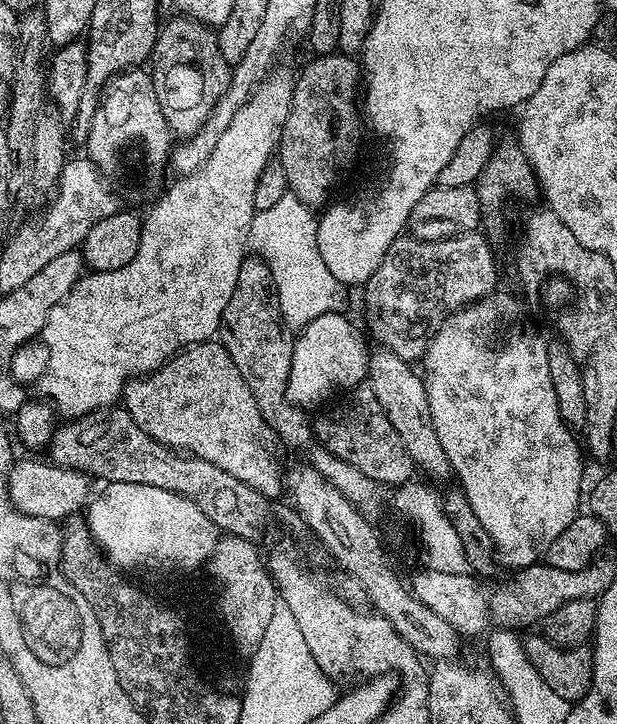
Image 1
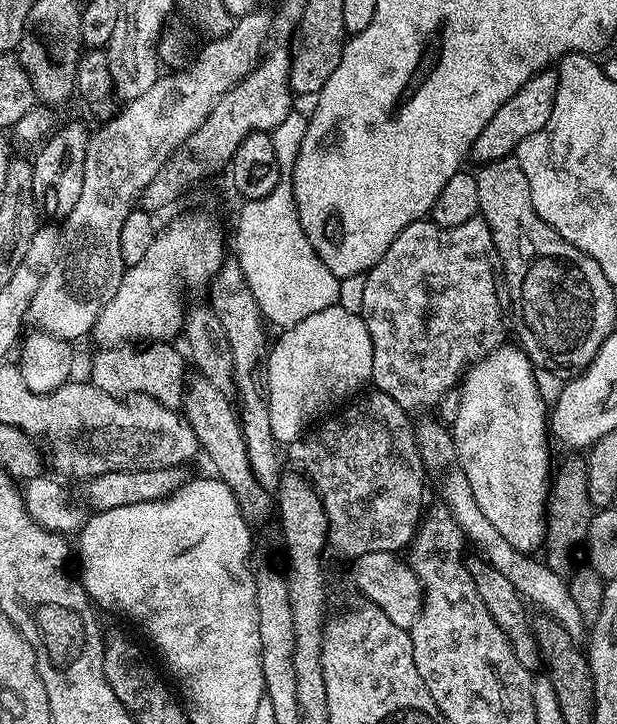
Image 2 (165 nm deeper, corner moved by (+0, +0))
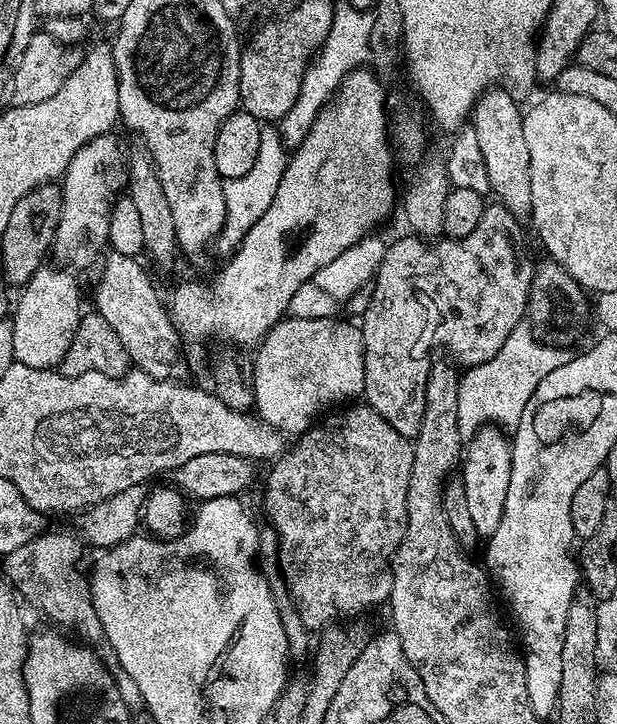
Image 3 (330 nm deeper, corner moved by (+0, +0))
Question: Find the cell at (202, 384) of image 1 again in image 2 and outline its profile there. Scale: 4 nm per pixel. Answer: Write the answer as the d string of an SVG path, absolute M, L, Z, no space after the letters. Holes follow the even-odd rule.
M125 342L119 346L104 346L99 349L100 353L97 354L96 357L92 360L92 376L90 376L90 382L95 386L98 390L102 390L106 394L110 394L111 396L118 396L121 398L135 398L138 396L148 396L151 400L156 400L159 404L165 404L168 408L179 409L182 404L182 397L184 395L184 386L185 381L183 379L180 380L180 375L184 372L184 364L185 361L182 359L180 361L180 356L178 353L172 349L173 345L168 342L148 342L143 346L133 346L131 343Z

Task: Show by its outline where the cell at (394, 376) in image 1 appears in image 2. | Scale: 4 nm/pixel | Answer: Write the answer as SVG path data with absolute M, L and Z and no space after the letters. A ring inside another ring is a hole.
M436 418L435 420L417 419L414 427L418 442L418 454L422 458L425 469L448 468L452 464L452 469L440 480L439 499L450 510L454 522L458 522L465 541L471 547L473 544L476 547L473 549L483 556L486 562L490 562L490 566L494 566L494 570L500 571L509 582L514 582L516 591L529 605L531 605L530 603L537 604L540 607L539 611L543 615L557 620L562 626L562 630L566 630L572 640L583 641L583 636L584 639L586 636L586 622L570 594L569 583L565 577L554 574L554 570L550 570L543 559L514 550L514 546L510 546L510 542L506 542L506 538L502 538L502 534L498 534L498 530L494 530L494 526L487 521L486 514L482 514L482 510L478 507L478 502L474 502L474 494L470 490L470 484L466 482L466 474L458 466L453 466L457 463L457 458L451 431Z

